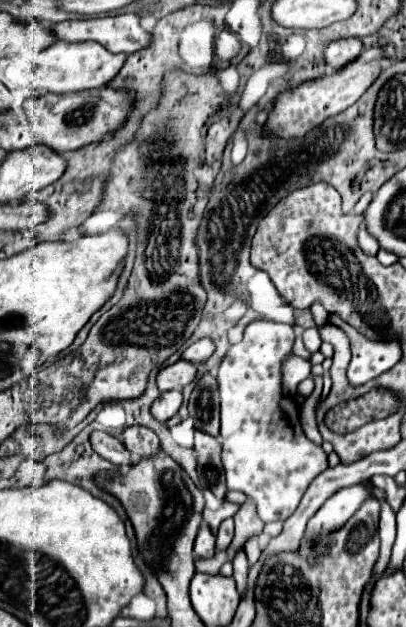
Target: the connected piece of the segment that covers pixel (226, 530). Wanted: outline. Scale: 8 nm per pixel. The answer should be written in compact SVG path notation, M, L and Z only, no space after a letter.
M233 518L225 520L221 526L219 526L219 532L217 532L217 548L225 550L233 540Z

